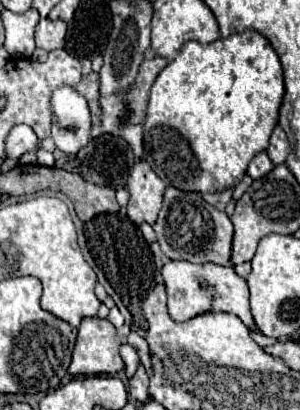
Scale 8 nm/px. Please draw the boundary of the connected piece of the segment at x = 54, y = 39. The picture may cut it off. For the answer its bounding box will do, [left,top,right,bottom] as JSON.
[36,18,66,52]

